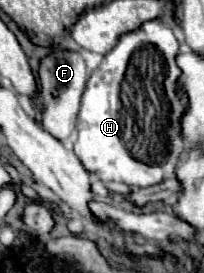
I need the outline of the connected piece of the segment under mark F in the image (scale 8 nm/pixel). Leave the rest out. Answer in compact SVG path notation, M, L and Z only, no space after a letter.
M52 50L40 60L38 66L38 98L42 102L42 128L58 140L70 138L74 130L74 120L80 108L80 96L88 78L88 68L78 50Z

